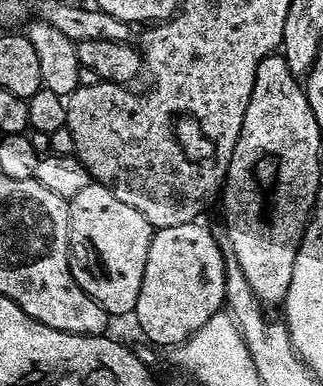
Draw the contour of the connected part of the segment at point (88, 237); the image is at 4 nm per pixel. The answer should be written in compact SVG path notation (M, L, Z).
M91 182L86 189L67 200L68 230L71 238L80 242L80 247L88 251L90 258L96 262L100 270L97 279L80 279L80 287L109 316L131 316L136 310L138 289L142 289L142 273L146 273L146 253L150 253L150 241L153 228L134 209L134 205L126 205L126 201L118 201L110 189L101 183Z

